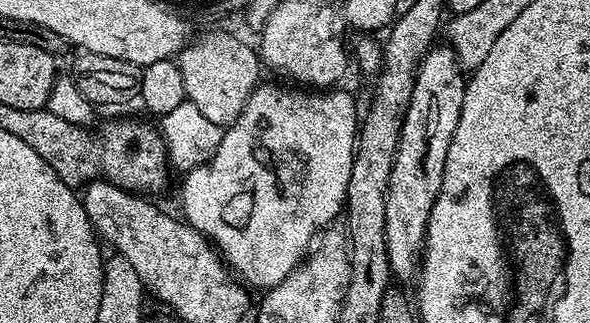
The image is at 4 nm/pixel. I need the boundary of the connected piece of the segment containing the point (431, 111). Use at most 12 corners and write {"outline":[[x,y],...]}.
{"outline":[[429,50],[385,195],[391,276],[419,276],[465,73]]}

